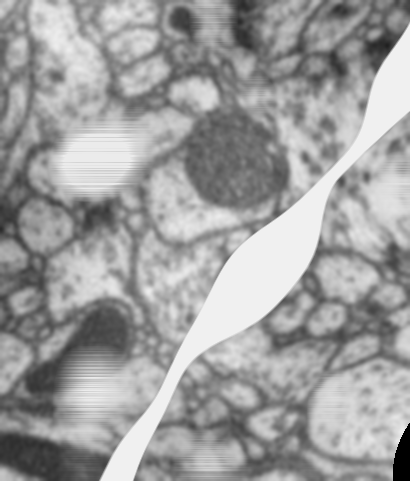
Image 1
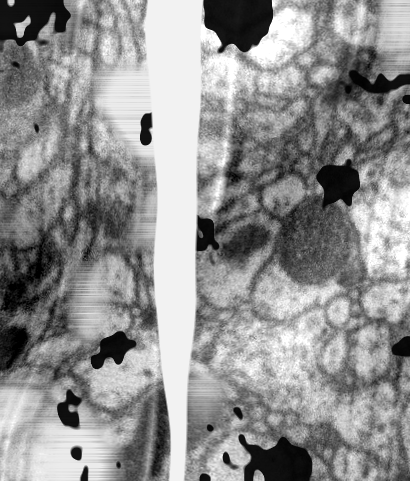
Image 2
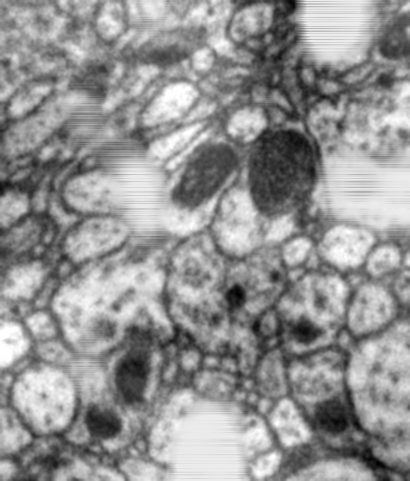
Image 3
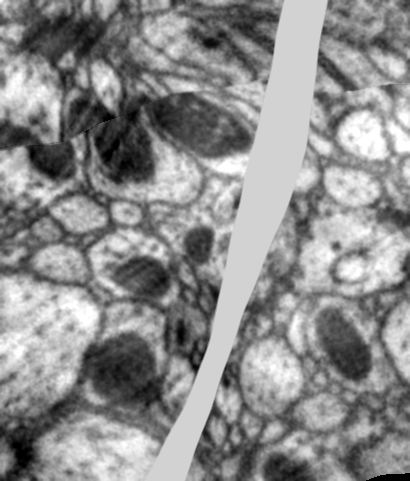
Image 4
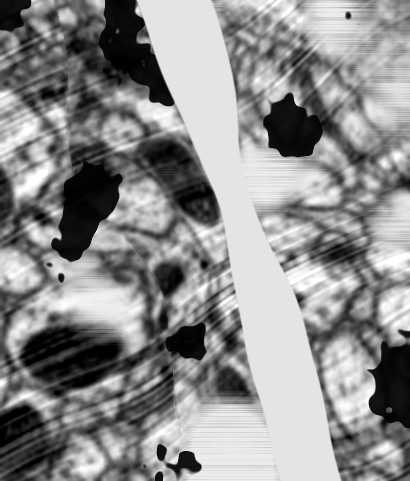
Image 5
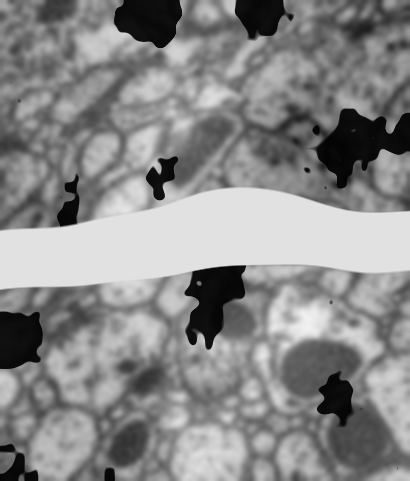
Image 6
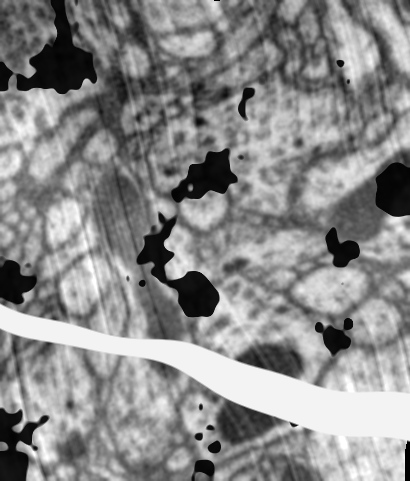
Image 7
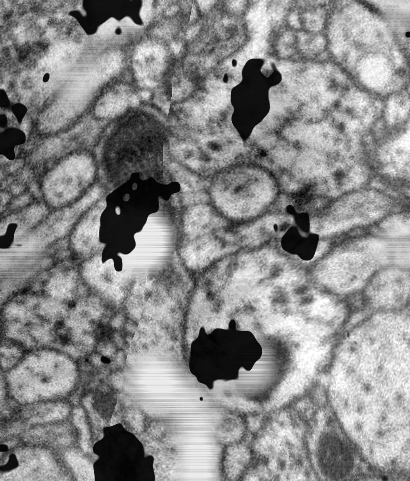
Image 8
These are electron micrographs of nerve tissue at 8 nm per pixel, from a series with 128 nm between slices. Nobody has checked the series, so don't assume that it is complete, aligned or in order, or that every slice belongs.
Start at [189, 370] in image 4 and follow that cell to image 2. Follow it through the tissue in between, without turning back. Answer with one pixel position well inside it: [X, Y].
[357, 472]

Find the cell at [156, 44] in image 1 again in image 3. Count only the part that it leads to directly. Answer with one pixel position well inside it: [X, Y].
[176, 97]

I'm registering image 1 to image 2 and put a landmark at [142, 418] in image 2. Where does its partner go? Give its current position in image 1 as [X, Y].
[72, 341]

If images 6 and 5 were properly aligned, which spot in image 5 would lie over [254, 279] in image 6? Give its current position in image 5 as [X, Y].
[153, 224]

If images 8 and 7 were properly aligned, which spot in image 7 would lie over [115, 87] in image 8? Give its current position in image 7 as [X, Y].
[96, 138]

